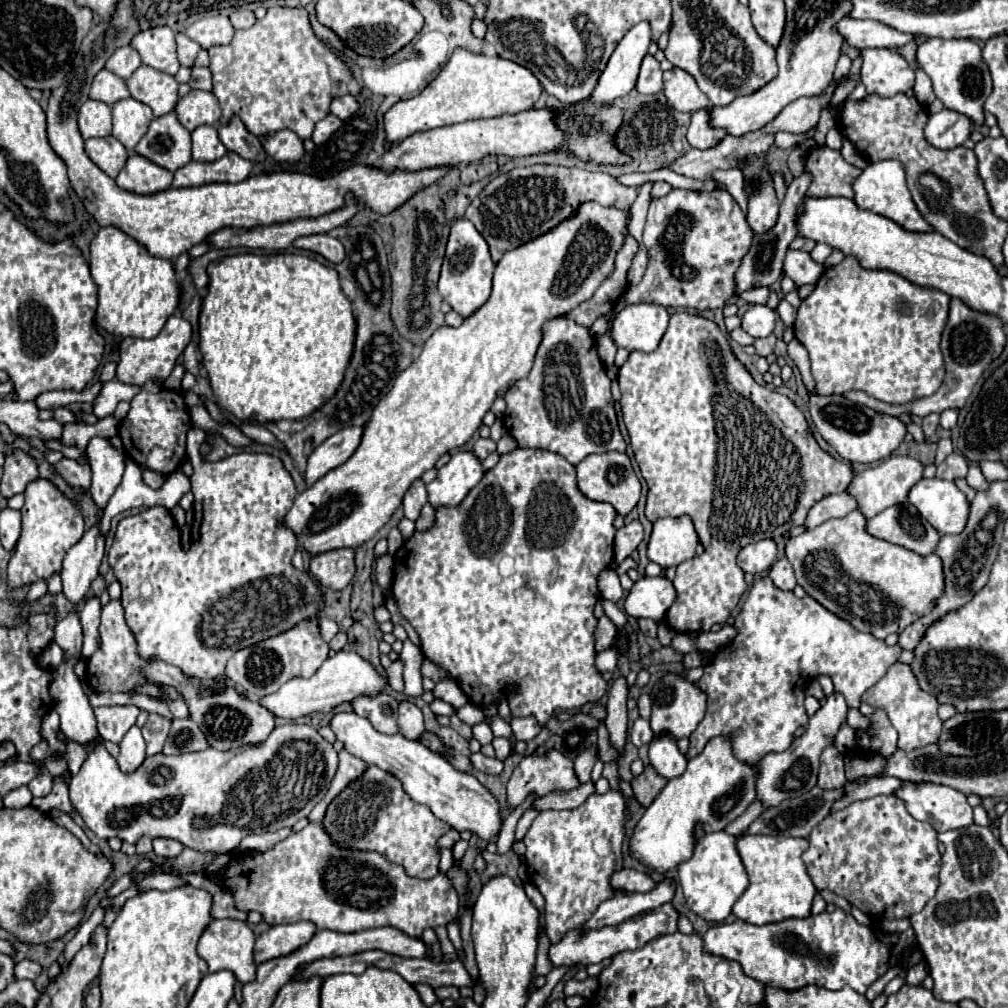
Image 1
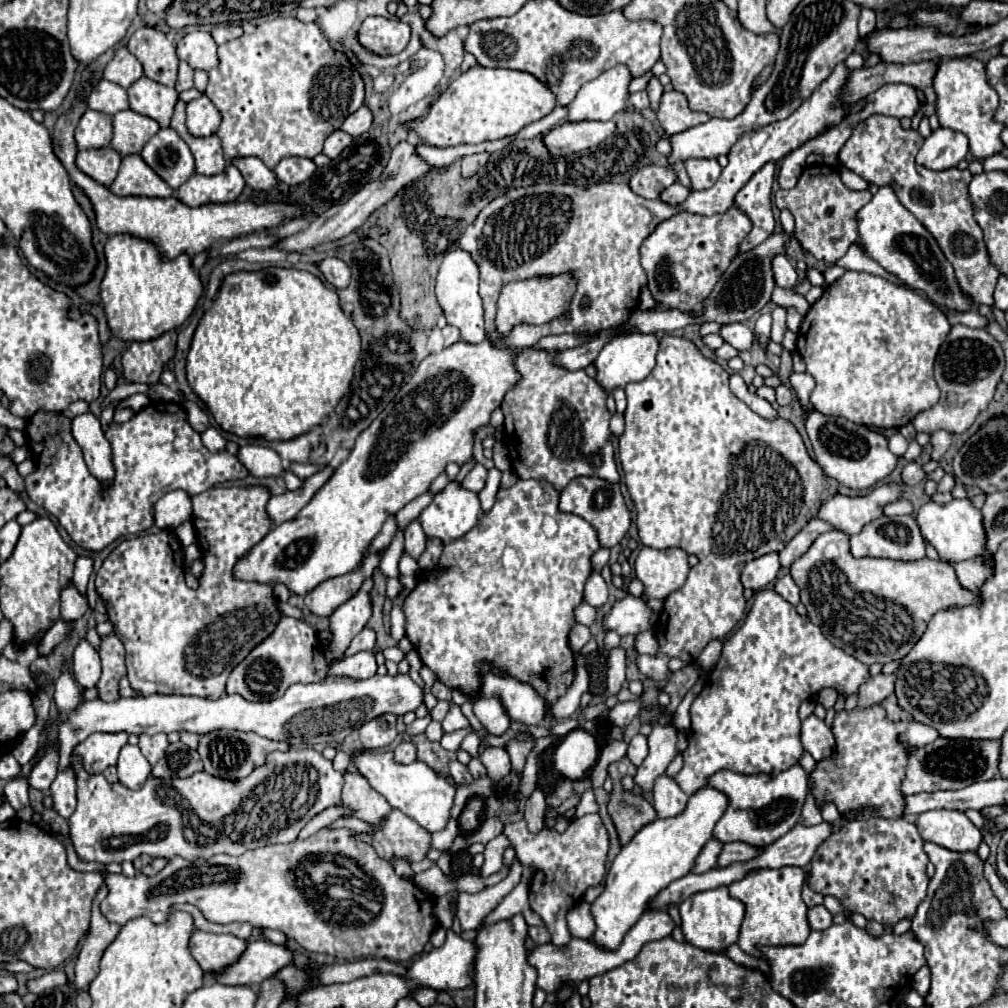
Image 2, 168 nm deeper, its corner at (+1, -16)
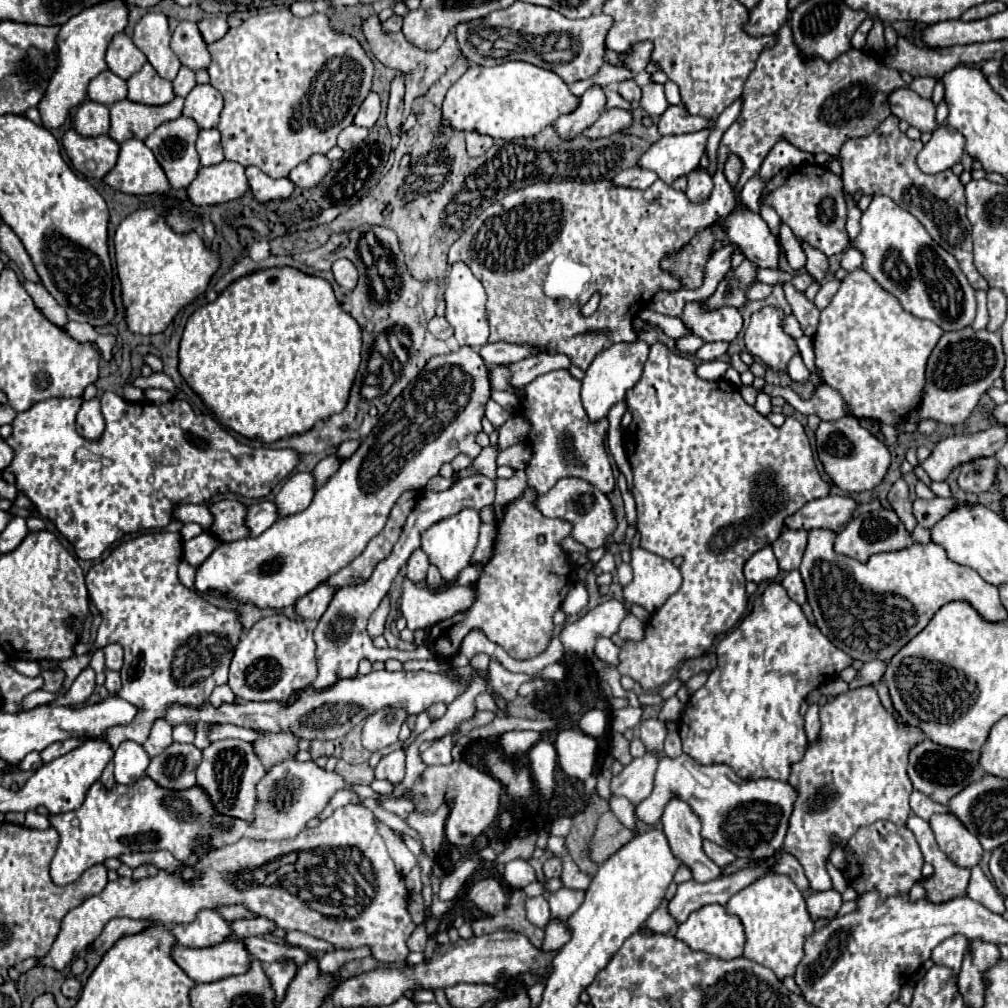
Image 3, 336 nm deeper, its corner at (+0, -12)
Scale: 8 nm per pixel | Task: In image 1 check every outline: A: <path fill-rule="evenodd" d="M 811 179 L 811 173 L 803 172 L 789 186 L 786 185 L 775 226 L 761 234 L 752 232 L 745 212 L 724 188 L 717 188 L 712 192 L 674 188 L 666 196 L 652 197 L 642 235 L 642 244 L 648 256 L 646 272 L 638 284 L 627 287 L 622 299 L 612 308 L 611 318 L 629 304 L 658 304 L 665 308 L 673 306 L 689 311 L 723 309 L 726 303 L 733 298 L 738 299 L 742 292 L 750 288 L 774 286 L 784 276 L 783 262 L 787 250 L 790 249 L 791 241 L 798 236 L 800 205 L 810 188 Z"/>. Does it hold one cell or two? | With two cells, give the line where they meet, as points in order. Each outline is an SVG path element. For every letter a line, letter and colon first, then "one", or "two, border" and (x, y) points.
A: two, border (754, 234), (733, 276), (734, 297)

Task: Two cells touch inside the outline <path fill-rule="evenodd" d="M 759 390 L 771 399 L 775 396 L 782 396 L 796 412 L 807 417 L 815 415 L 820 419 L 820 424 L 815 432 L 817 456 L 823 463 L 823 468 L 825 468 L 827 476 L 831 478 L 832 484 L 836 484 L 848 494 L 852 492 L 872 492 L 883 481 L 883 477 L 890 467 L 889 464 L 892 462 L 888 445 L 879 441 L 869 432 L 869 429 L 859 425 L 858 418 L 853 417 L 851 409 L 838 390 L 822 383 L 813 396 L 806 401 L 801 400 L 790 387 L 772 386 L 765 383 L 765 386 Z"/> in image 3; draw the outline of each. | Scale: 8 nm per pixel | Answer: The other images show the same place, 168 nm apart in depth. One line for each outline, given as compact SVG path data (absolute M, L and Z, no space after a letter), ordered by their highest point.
M765 383L765 386L759 390L767 394L771 399L775 396L782 396L796 412L807 417L815 415L820 421L835 422L844 417L853 417L851 409L838 390L824 383L819 385L813 396L806 401L801 400L790 387L772 386Z
M844 417L835 422L820 421L817 428L817 456L832 484L845 493L873 491L886 475L891 455L886 443L879 441L869 429L859 425L858 418Z

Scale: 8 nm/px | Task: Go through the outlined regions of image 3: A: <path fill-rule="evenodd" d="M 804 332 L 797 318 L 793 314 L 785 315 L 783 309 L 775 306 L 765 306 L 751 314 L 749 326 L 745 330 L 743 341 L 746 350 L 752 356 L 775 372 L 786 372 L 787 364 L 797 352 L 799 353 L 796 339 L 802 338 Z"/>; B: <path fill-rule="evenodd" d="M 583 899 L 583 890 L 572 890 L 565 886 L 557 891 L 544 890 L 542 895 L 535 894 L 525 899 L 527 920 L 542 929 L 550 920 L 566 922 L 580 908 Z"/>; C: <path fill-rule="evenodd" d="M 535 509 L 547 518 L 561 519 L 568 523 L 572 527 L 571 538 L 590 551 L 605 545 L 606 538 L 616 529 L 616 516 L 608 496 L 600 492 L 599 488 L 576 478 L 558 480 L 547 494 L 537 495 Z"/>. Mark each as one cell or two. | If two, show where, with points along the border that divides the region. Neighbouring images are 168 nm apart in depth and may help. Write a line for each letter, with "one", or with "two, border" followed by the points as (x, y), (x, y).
A: two, border (785, 315), (782, 319), (783, 328), (795, 339)
B: two, border (542, 894), (542, 897), (548, 904), (550, 919)
C: one

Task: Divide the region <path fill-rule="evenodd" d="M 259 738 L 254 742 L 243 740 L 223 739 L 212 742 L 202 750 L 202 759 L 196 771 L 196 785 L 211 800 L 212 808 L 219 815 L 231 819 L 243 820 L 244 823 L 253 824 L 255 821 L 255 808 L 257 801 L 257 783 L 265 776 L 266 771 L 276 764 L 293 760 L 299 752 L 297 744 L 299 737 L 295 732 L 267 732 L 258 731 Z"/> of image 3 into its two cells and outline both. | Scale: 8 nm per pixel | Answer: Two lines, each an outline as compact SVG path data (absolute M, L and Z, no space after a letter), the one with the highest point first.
M258 731L258 734L259 738L251 742L251 745L265 771L270 771L276 764L286 763L286 760L293 760L297 756L300 739L295 732Z
M241 739L217 740L202 750L202 759L196 771L196 785L211 800L212 808L219 815L252 825L255 821L257 783L265 773L265 767L257 758L251 743Z

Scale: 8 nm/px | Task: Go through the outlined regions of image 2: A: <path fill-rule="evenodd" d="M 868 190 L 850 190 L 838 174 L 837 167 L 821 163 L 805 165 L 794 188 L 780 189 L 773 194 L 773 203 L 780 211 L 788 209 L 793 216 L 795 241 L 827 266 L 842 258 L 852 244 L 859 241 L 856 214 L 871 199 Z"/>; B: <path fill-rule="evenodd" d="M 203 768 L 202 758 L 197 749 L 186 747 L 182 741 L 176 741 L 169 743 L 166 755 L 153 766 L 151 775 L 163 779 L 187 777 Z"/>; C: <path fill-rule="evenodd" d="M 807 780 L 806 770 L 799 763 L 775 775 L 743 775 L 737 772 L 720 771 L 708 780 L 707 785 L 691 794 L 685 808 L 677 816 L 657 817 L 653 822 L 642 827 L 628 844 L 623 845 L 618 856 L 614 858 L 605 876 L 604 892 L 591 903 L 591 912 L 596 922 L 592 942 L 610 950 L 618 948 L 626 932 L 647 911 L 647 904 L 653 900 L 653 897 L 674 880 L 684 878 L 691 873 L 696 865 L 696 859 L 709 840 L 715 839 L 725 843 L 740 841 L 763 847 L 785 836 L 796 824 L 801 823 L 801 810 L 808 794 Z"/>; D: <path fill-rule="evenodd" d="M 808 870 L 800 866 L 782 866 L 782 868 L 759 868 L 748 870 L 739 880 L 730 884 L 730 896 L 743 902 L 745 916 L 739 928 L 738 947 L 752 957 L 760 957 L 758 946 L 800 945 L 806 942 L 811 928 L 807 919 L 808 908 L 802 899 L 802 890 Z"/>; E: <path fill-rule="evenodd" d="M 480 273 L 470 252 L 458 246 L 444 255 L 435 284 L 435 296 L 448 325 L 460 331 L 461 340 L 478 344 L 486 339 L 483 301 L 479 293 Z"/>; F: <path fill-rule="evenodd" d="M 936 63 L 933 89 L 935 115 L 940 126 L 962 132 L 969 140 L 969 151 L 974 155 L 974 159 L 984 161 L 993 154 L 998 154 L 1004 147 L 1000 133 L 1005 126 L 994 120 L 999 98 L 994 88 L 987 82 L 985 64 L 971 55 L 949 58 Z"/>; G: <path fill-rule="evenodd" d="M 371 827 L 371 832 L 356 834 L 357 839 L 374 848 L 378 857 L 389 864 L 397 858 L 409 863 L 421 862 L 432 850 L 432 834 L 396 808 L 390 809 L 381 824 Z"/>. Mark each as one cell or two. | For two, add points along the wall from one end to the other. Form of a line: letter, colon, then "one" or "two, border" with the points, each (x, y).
A: one
B: one
C: two, border (707, 785), (712, 785), (722, 791), (729, 800), (728, 806), (713, 827), (713, 838)
D: one
E: one
F: one
G: one

